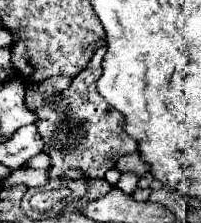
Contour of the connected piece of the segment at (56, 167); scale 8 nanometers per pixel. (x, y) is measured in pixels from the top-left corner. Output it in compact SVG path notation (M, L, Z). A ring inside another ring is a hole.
M99 47L95 55L91 57L89 65L73 79L71 87L63 91L63 97L67 97L67 103L71 105L69 115L55 113L51 105L43 105L43 109L37 111L39 115L39 133L45 141L43 151L51 157L51 169L49 169L49 183L45 187L35 187L25 193L25 197L31 199L31 195L39 191L53 191L65 185L59 177L65 169L81 167L91 179L103 179L105 171L109 171L115 161L121 155L137 151L137 141L127 135L125 131L125 117L123 113L115 113L115 109L97 93L97 69L101 77L101 61L105 55L105 47Z

